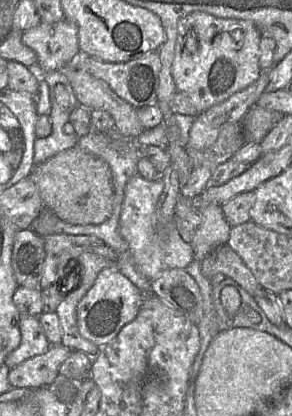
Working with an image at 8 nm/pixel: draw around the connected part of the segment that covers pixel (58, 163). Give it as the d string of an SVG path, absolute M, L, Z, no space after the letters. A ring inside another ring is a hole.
M77 144L73 148L61 151L50 157L49 159L45 160L44 162L34 165L30 173L30 177L34 180L35 184L38 187L39 193L44 203L44 207L51 210L54 214L56 214L61 220L65 221L66 223L73 225L97 225L103 223L106 219L108 219L112 212L114 189L112 174L108 164L101 157L80 149Z

